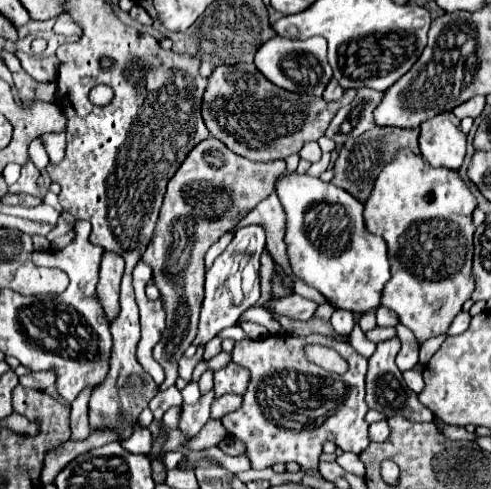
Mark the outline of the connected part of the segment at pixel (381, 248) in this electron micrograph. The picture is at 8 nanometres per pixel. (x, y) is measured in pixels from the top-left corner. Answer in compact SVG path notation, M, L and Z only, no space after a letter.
M297 173L283 177L277 183L277 195L287 213L285 243L287 243L287 253L289 253L293 273L297 277L301 277L307 285L315 287L329 301L329 305L333 305L337 309L355 307L355 309L347 309L347 311L359 313L359 315L367 313L371 309L377 309L381 303L381 291L391 277L389 275L389 259L387 259L385 241L381 237L369 233L363 223L363 205L353 195L335 187L333 183L325 183L317 177L297 175Z

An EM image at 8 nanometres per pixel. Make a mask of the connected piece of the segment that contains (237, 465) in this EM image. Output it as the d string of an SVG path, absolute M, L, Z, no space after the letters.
M211 447L211 449L207 449L207 453L211 455L211 457L215 457L219 463L223 463L229 471L233 471L233 473L239 473L239 471L249 471L251 469L251 461L249 461L249 457L229 457L229 455L225 455L219 447Z

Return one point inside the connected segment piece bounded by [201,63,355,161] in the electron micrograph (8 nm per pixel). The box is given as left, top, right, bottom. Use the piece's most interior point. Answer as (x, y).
(255, 119)

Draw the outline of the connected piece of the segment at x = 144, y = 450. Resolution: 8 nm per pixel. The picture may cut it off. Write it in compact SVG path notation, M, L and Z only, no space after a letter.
M137 429L129 439L125 439L121 443L121 447L131 453L149 455L151 453L151 433L147 429Z

